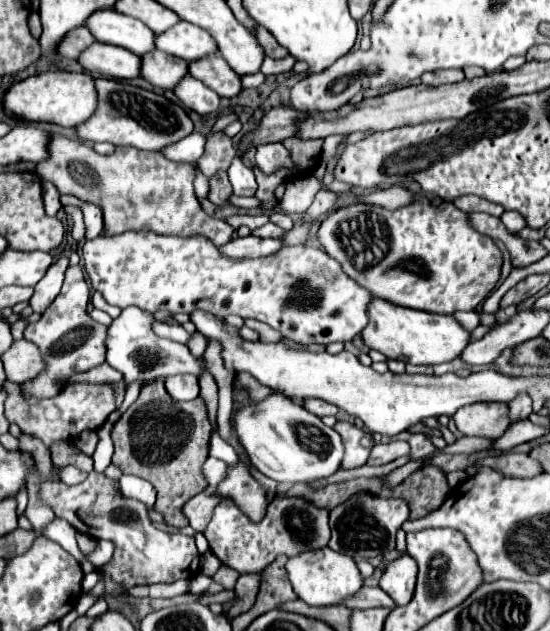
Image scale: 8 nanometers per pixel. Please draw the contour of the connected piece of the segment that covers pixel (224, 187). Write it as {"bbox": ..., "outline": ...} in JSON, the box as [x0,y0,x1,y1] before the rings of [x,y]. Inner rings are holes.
{"bbox":[207,172,231,204],"outline":[[[219,172],[217,176],[213,176],[213,180],[209,180],[209,192],[207,198],[213,204],[227,204],[227,196],[231,194],[231,184],[229,180],[225,180],[225,172]]]}

